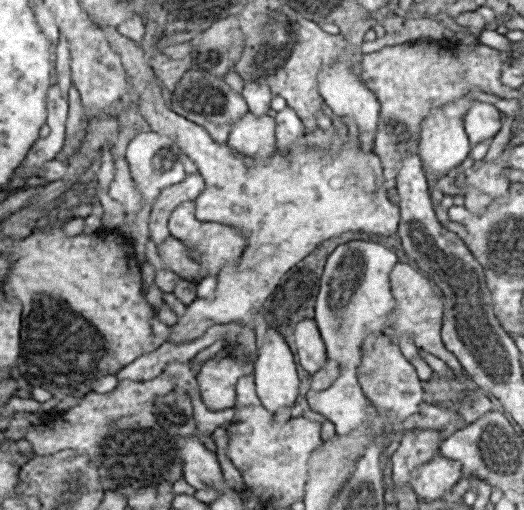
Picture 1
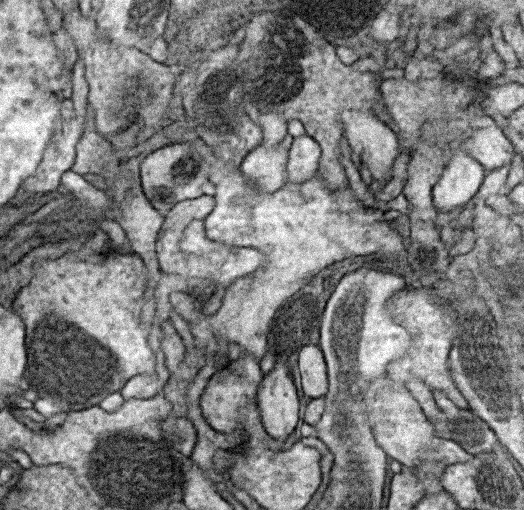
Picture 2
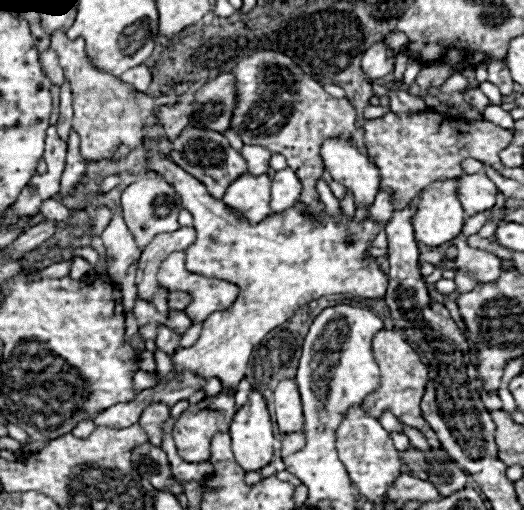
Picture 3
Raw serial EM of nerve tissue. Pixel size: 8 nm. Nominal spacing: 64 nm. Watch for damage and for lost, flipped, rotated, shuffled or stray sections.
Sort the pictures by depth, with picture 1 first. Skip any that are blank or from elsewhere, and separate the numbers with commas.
1, 3, 2

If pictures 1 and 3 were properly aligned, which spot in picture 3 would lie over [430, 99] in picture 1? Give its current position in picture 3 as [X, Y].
[429, 169]

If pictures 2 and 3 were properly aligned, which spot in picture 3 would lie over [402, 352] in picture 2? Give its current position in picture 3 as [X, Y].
[378, 391]

